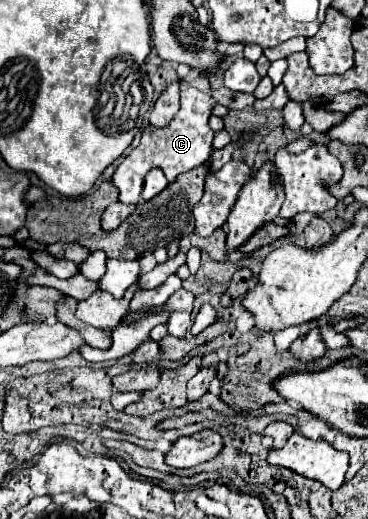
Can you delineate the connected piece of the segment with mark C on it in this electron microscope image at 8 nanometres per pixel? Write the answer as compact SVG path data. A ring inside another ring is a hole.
M190 87L187 90L181 88L181 110L171 120L167 128L155 128L147 126L141 134L141 142L137 148L133 148L125 160L119 164L119 168L113 174L115 186L119 188L119 200L125 204L137 204L143 190L143 178L145 174L159 166L163 168L169 182L173 182L179 174L193 170L195 166L203 164L211 156L211 142L213 142L213 130L209 128L207 120L211 116L211 110L216 100L196 88Z

